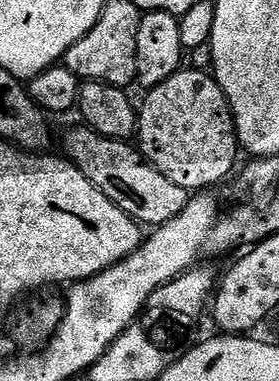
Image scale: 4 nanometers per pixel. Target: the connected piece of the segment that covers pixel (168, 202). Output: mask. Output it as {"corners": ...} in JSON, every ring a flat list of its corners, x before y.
{"corners":[[86,127,78,128,69,130,63,137,62,152,66,160,77,166,81,175,85,175,105,199,117,203,125,215,138,221,140,226,158,227,177,219,177,215,185,211,189,190,177,187,177,183,169,183,169,179,153,168,134,144,114,141]]}

